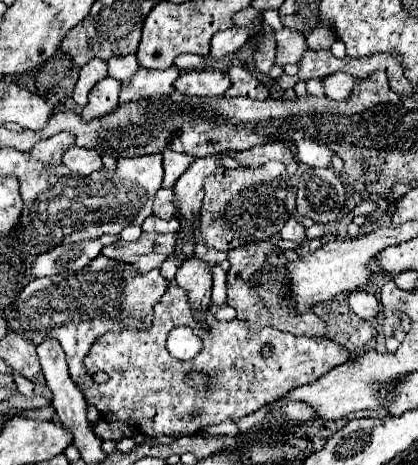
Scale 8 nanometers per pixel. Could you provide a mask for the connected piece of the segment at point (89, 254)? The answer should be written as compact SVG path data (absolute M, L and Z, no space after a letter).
M99 239L55 247L35 259L31 277L53 277L63 271L79 271L89 265L101 253L101 249L103 245L99 243Z

